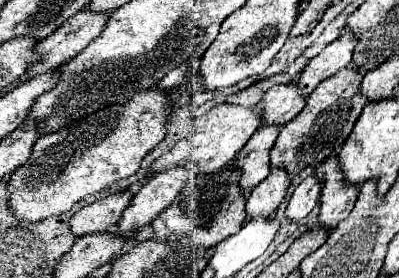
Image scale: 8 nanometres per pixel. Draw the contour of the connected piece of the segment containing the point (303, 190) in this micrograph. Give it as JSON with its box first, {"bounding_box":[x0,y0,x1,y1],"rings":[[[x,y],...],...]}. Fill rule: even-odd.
{"bounding_box":[286,175,322,221],"rings":[[[314,175],[306,177],[292,193],[290,203],[286,207],[286,217],[300,221],[304,219],[316,205],[320,199],[320,191],[322,191],[322,181]]]}

